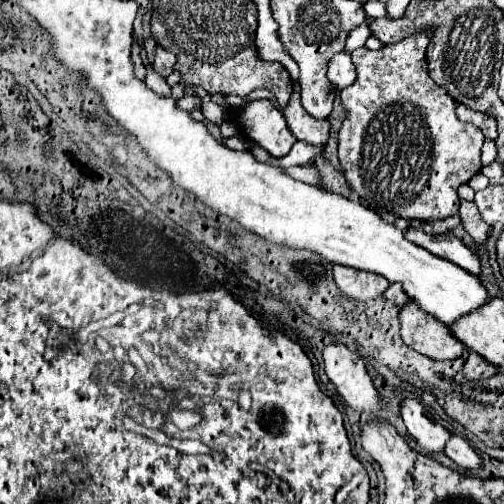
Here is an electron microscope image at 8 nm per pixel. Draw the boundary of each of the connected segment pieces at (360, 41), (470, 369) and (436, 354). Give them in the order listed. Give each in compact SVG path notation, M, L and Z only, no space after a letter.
M367 20L367 22L365 22L365 24L361 24L361 26L357 26L357 28L347 36L345 52L353 52L355 48L365 46L365 40L371 36L371 32L369 32L369 22L371 22L371 20Z
M469 352L469 358L465 360L465 366L463 366L463 376L467 380L481 380L481 378L491 378L493 374L497 374L497 366L489 364L487 360L483 360L479 354L475 352Z
M407 302L399 310L399 322L403 342L419 354L433 360L453 360L461 356L463 344L451 334L445 324L441 324L427 312L421 312L417 304Z

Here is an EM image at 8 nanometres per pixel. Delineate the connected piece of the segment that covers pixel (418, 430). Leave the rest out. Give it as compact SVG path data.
M405 398L401 402L401 416L409 430L409 436L417 442L425 454L439 454L445 450L451 432L425 414L425 408L417 398Z

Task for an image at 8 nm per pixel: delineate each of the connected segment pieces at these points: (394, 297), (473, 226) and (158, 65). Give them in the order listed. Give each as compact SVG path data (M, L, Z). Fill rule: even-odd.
M391 284L383 294L381 294L383 298L387 298L389 302L393 302L393 304L397 304L397 306L403 306L409 298L407 298L407 294L403 292L403 288L401 288L401 284Z
M461 200L459 216L461 216L461 222L463 222L465 230L473 236L473 240L479 242L479 244L483 244L487 240L487 236L489 236L489 226L481 220L475 204L467 202L467 200Z
M157 46L157 52L155 52L155 60L153 60L153 70L159 72L161 76L169 76L173 72L173 66L177 64L177 58L175 54L167 52L165 48Z

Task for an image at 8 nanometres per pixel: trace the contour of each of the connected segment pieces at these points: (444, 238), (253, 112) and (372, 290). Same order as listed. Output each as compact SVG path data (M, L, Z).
M409 226L403 236L407 240L411 240L413 244L429 250L431 254L445 258L457 266L461 266L463 270L471 272L471 274L479 274L481 266L479 266L479 258L453 234L453 232L445 232L441 236L435 234L427 234L425 230L417 228L417 226Z
M215 94L211 100L225 106L231 120L237 122L239 130L253 142L261 144L275 158L285 156L297 142L297 138L287 126L283 112L269 100L255 100L237 112L233 112L219 94Z
M333 266L333 276L337 288L353 300L377 298L389 286L383 276L365 270L355 270L349 266Z

